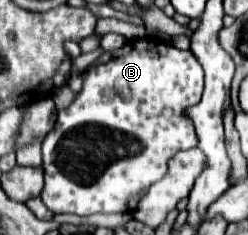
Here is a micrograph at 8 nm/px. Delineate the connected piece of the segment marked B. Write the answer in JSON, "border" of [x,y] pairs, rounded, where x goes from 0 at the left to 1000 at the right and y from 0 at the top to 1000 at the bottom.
{"border":[[[601,157],[577,166],[528,166],[512,174],[488,209],[448,217],[448,226],[415,226],[383,268],[367,268],[351,285],[351,302],[335,311],[335,379],[310,396],[310,413],[294,421],[294,438],[262,464],[238,472],[230,489],[230,523],[222,540],[198,557],[198,574],[173,600],[173,728],[181,728],[181,796],[165,813],[165,847],[173,864],[214,898],[214,906],[302,906],[302,915],[375,915],[375,906],[528,906],[560,847],[577,838],[577,821],[601,804],[609,779],[641,770],[641,753],[657,753],[657,736],[673,728],[673,677],[698,668],[714,643],[746,643],[746,634],[778,634],[794,617],[794,574],[786,574],[786,540],[778,515],[754,498],[754,464],[770,447],[786,447],[810,421],[819,396],[819,294],[802,277],[802,260],[786,251],[786,234],[770,217],[730,217],[698,191],[673,183],[625,183],[625,174],[593,174]]]}

